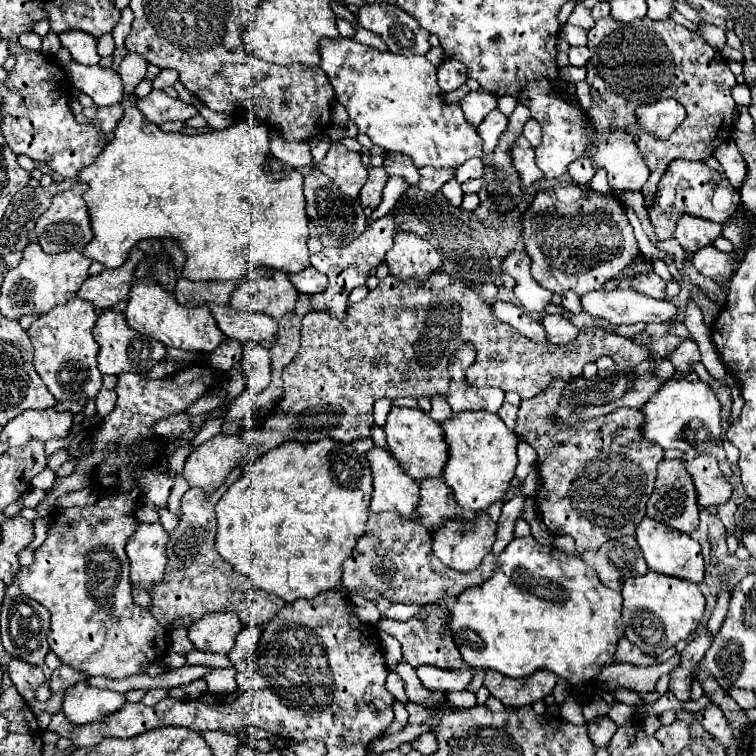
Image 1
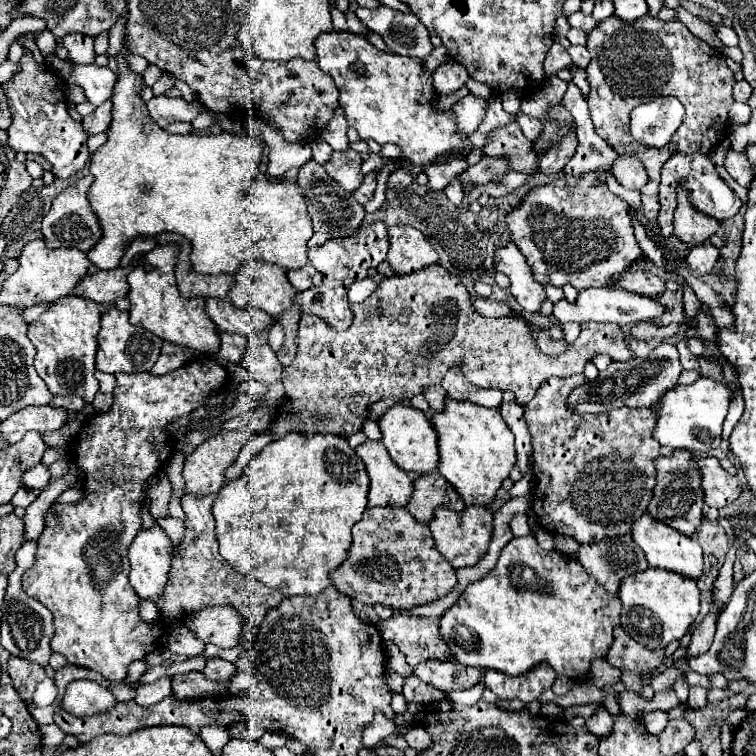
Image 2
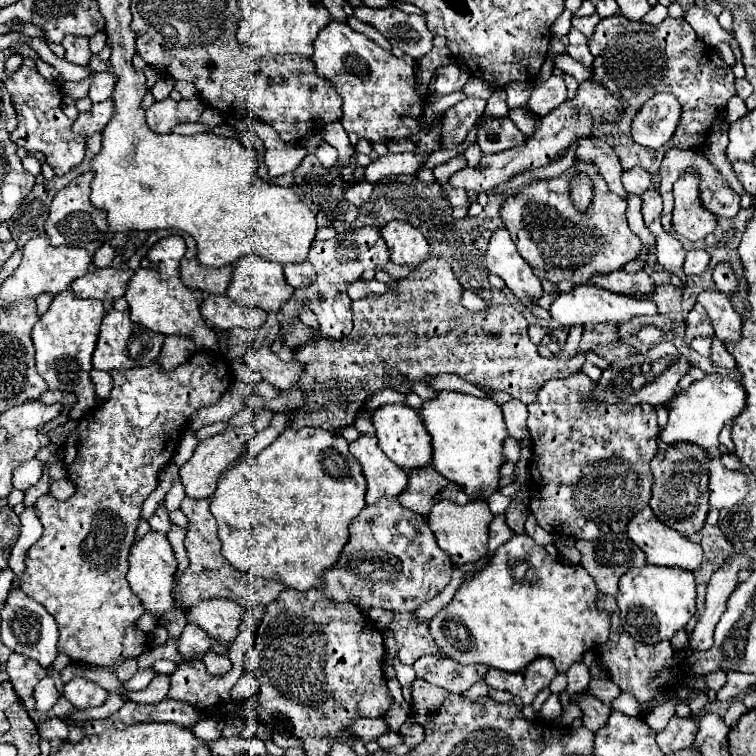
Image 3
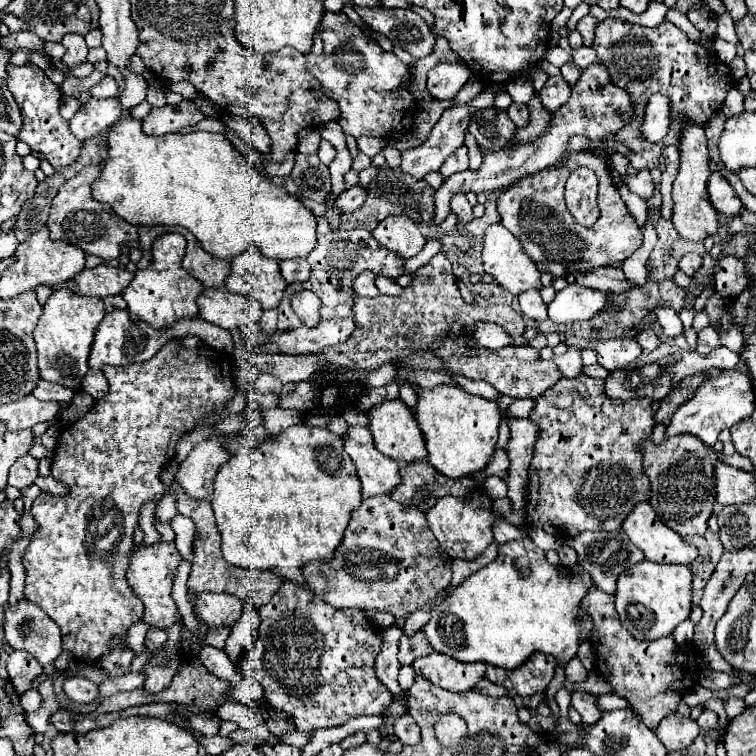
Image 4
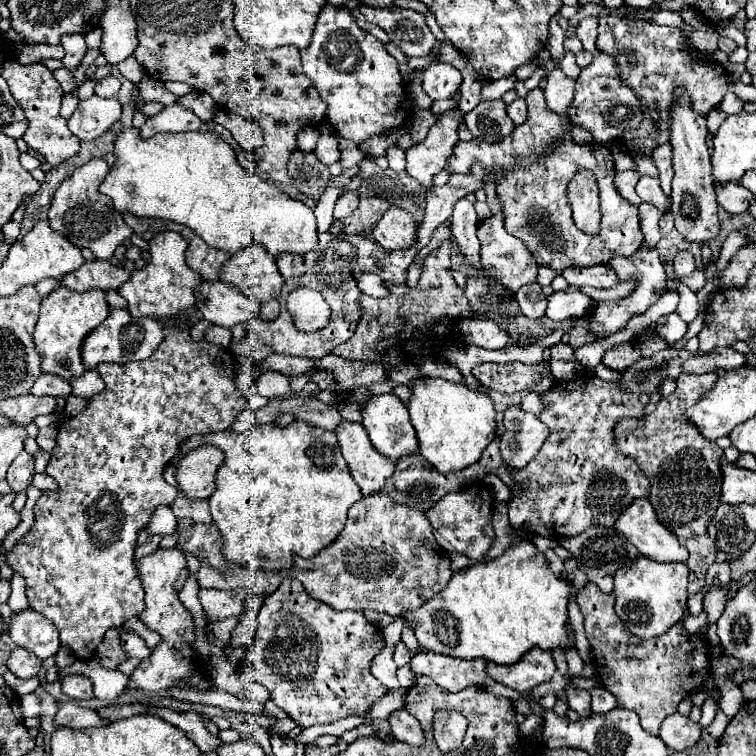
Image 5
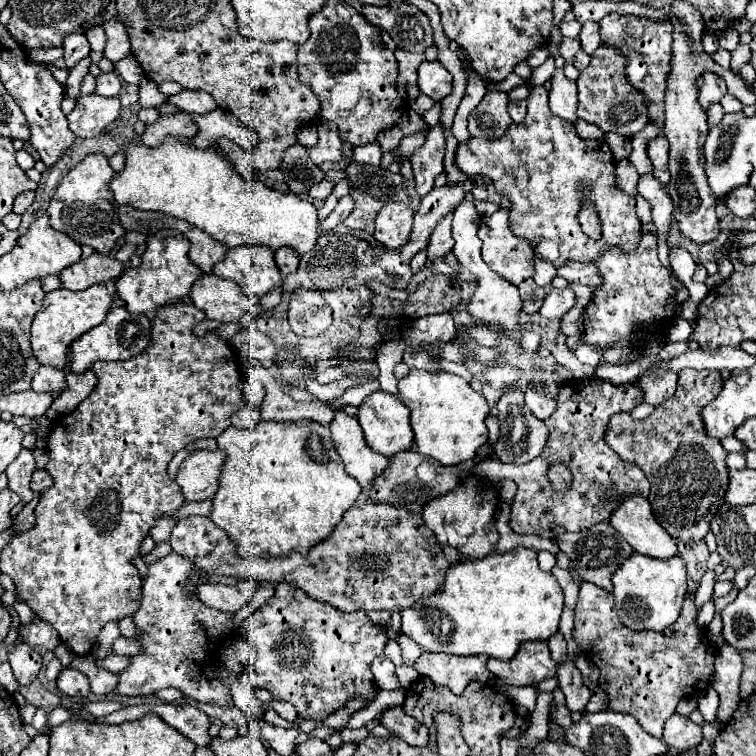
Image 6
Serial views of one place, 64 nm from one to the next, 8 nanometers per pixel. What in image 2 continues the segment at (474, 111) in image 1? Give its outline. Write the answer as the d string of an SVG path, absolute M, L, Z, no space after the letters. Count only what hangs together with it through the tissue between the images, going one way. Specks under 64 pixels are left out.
M468 94L466 98L458 100L452 110L456 116L456 126L460 126L460 132L472 134L478 128L478 124L482 122L486 108L488 108L488 100L478 98L474 94Z

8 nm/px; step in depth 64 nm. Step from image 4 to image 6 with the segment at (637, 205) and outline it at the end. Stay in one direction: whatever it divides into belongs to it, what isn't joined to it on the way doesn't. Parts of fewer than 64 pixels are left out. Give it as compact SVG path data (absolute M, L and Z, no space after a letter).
M620 160L616 162L616 182L618 182L618 188L622 192L626 192L628 196L636 196L636 184L638 184L638 172L636 168L628 162L628 160Z

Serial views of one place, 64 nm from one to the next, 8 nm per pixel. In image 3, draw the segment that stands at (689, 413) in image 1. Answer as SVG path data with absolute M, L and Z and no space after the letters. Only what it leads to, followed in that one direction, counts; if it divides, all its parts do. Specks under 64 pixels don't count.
M716 374L704 376L702 380L692 382L686 390L674 394L674 398L668 404L668 422L660 430L658 438L668 446L686 442L686 444L696 444L706 452L714 452L720 446L718 434L724 422L742 414L744 408L746 408L746 392L738 380Z

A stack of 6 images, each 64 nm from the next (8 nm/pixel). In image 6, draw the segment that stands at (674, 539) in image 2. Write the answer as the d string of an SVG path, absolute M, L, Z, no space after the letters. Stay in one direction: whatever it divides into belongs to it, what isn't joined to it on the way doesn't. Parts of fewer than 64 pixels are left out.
M628 496L610 518L610 524L638 554L660 560L680 556L676 540L656 522L650 502L642 496Z

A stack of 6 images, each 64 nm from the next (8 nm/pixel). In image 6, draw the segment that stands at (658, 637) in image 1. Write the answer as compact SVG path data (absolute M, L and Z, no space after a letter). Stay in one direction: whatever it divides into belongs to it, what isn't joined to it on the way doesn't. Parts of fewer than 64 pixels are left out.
M634 554L632 558L624 560L622 566L614 572L614 598L616 598L616 612L628 628L642 632L642 630L664 630L676 622L680 616L686 590L686 566L682 558L670 560L656 560L650 556Z

